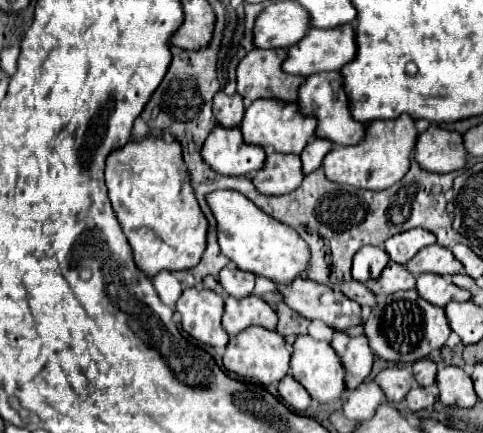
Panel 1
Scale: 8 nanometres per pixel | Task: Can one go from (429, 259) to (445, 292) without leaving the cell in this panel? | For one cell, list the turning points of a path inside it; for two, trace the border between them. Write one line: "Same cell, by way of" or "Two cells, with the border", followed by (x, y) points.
Two cells, with the border (416, 277), (418, 277), (420, 274), (432, 273), (450, 278)

